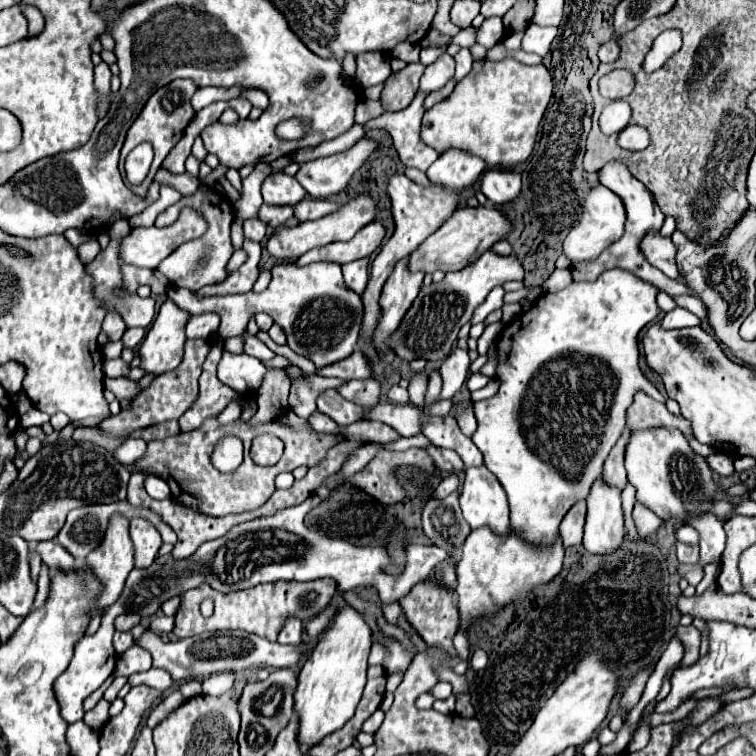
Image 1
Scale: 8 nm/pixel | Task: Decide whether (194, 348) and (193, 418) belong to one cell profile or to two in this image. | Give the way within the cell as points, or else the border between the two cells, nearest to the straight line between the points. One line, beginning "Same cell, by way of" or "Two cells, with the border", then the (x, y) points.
Two cells, with the border (178, 420), (185, 411), (188, 411), (197, 402), (200, 372), (209, 354), (210, 344), (212, 343), (211, 339)

